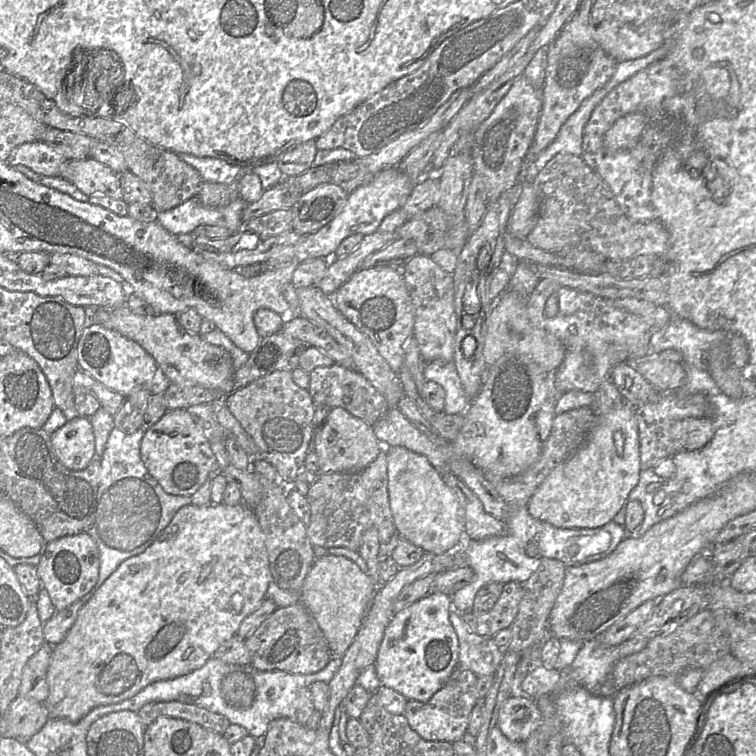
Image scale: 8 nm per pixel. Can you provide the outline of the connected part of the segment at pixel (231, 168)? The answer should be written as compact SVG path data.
M176 153L184 162L195 168L204 182L231 183L242 167L232 165L214 157L198 157L187 153Z

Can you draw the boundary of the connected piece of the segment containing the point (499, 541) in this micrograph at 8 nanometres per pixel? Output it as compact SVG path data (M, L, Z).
M507 504L508 513L505 518L507 533L503 536L496 536L484 540L470 540L467 536L461 540L461 544L455 547L453 568L469 566L474 571L473 581L450 596L452 607L464 614L472 609L474 598L479 589L490 582L506 584L511 581L523 584L535 572L542 559L551 558L561 561L567 568L580 566L589 562L600 560L609 555L618 544L625 538L625 528L614 520L597 528L558 528L547 522L533 518L528 507L516 507Z

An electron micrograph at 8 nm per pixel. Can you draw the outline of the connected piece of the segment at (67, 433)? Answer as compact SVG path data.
M87 417L67 421L50 439L56 457L68 469L82 470L96 457L94 432Z

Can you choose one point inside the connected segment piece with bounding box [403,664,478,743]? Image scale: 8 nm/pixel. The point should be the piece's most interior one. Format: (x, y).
(445, 716)

